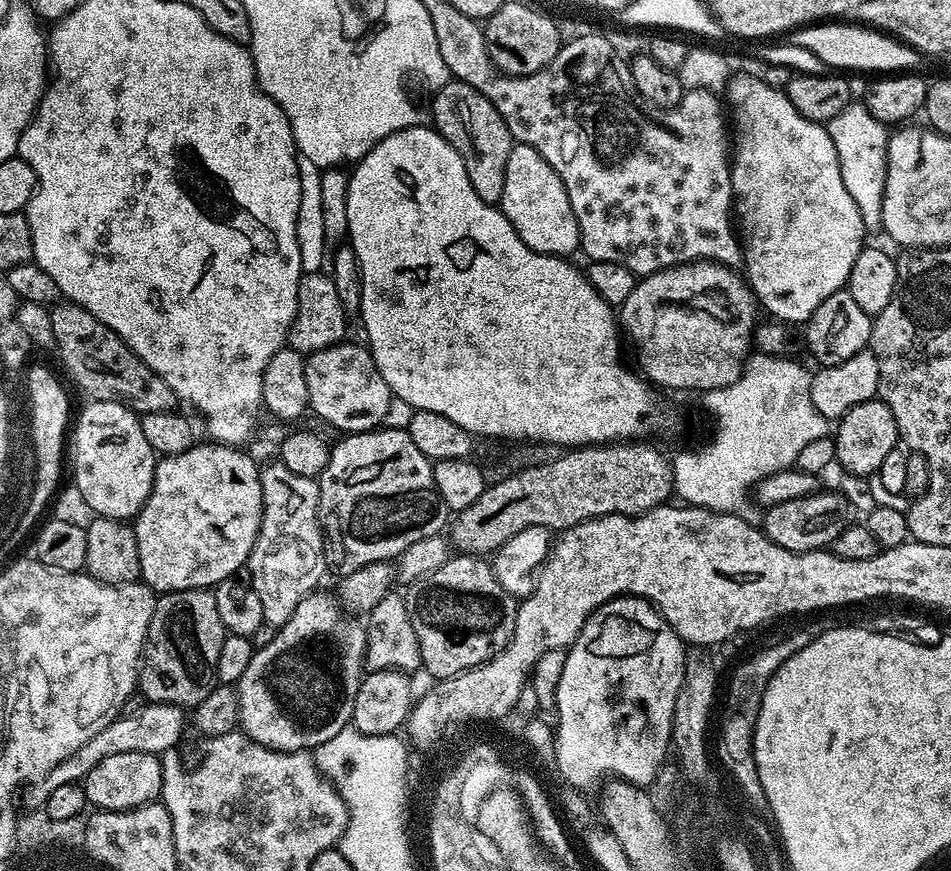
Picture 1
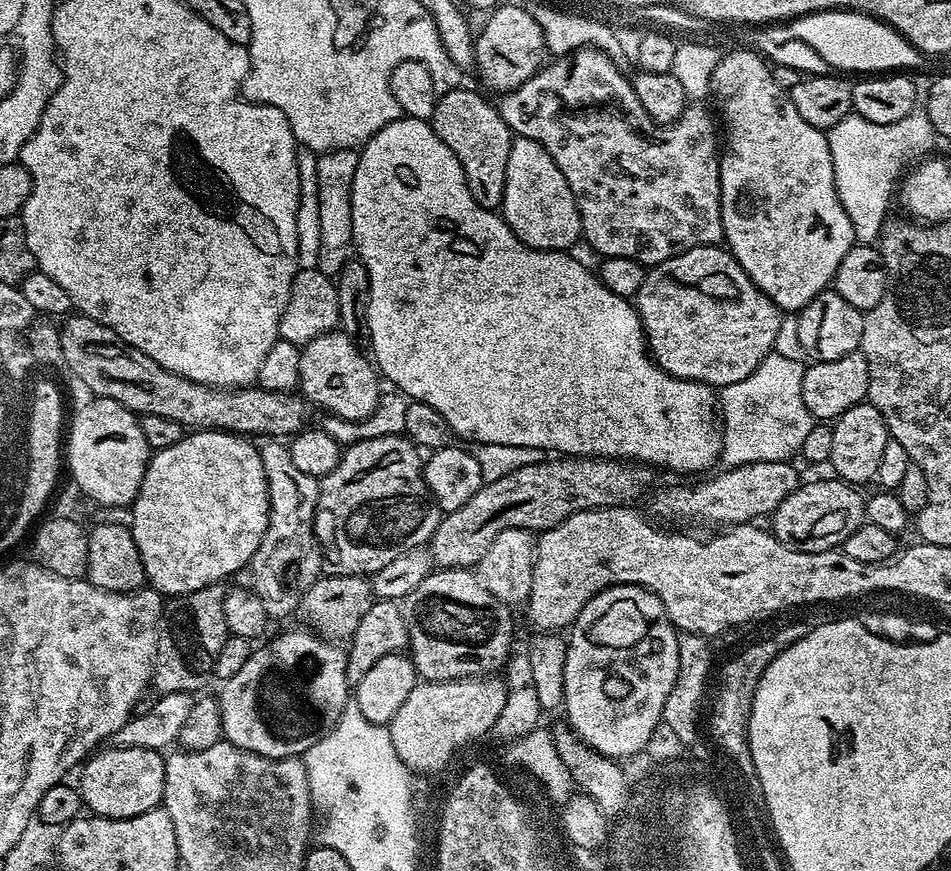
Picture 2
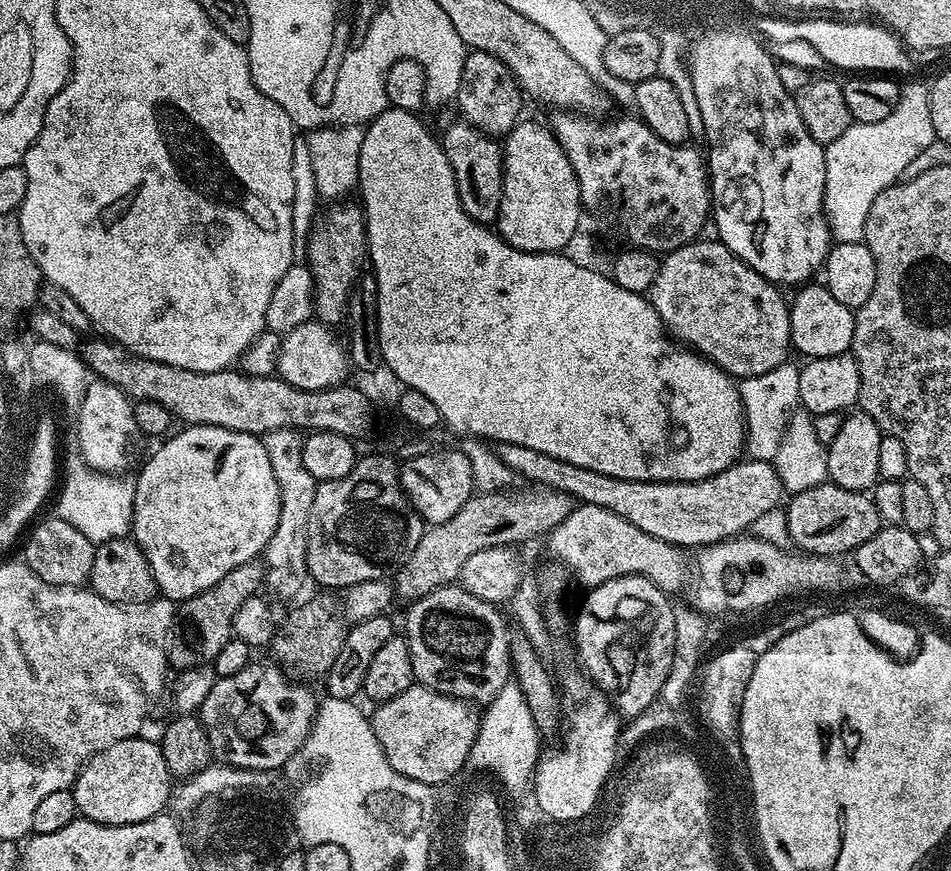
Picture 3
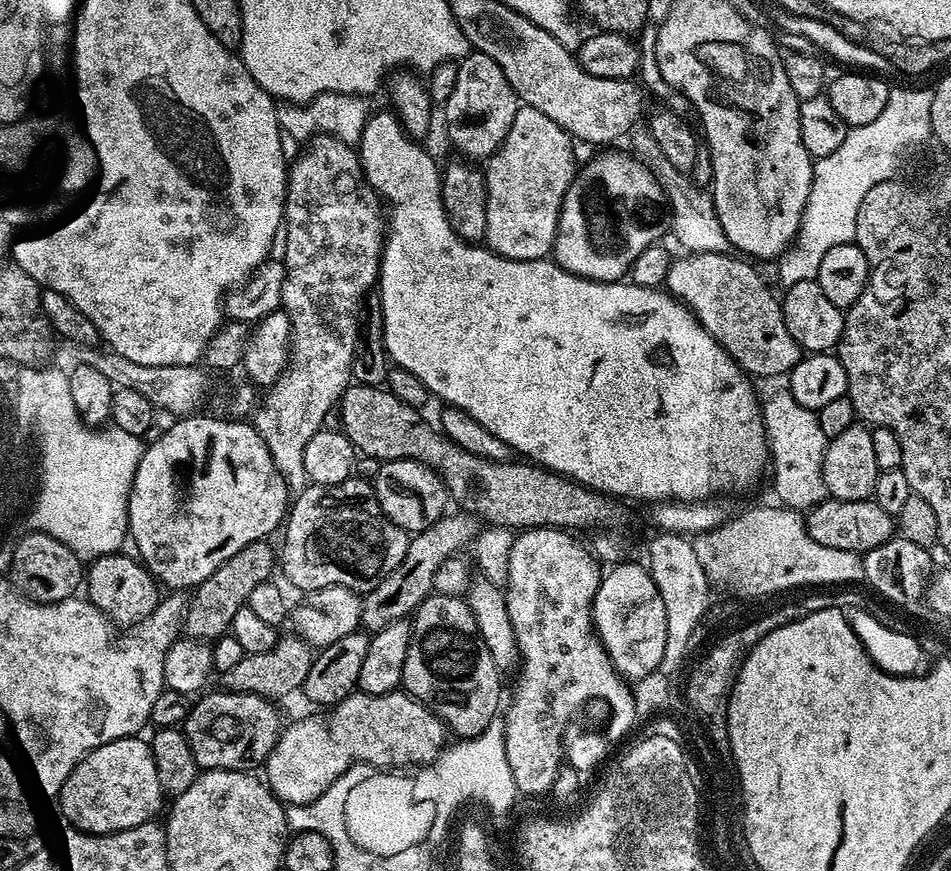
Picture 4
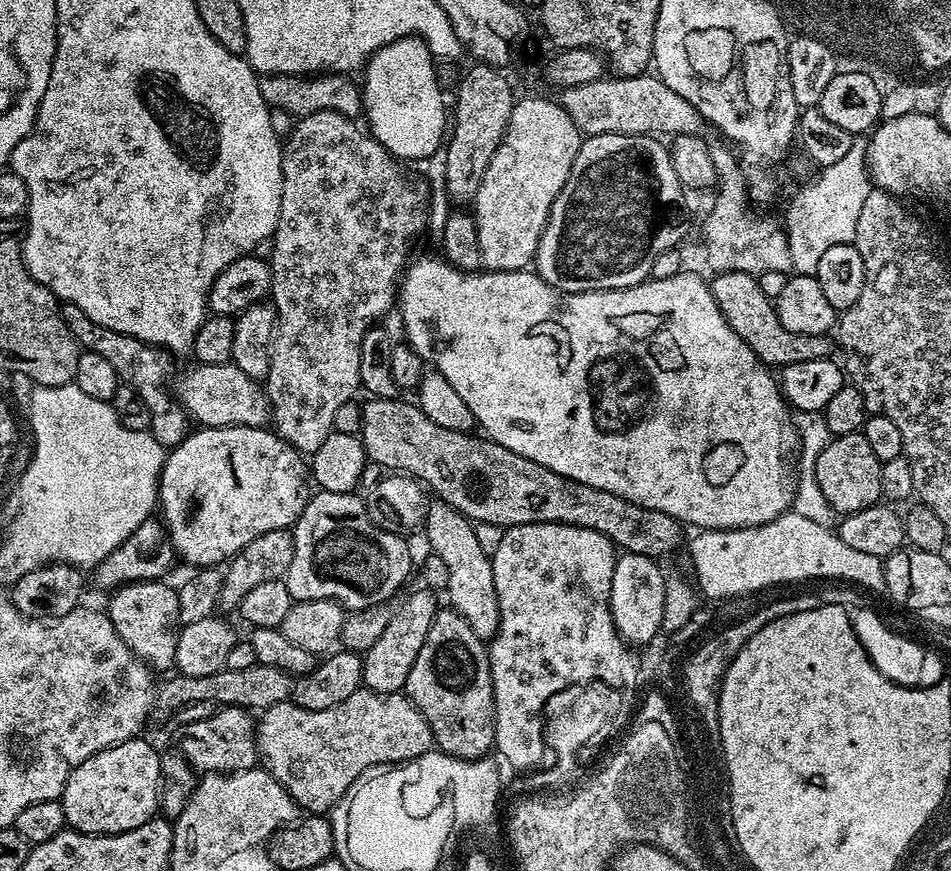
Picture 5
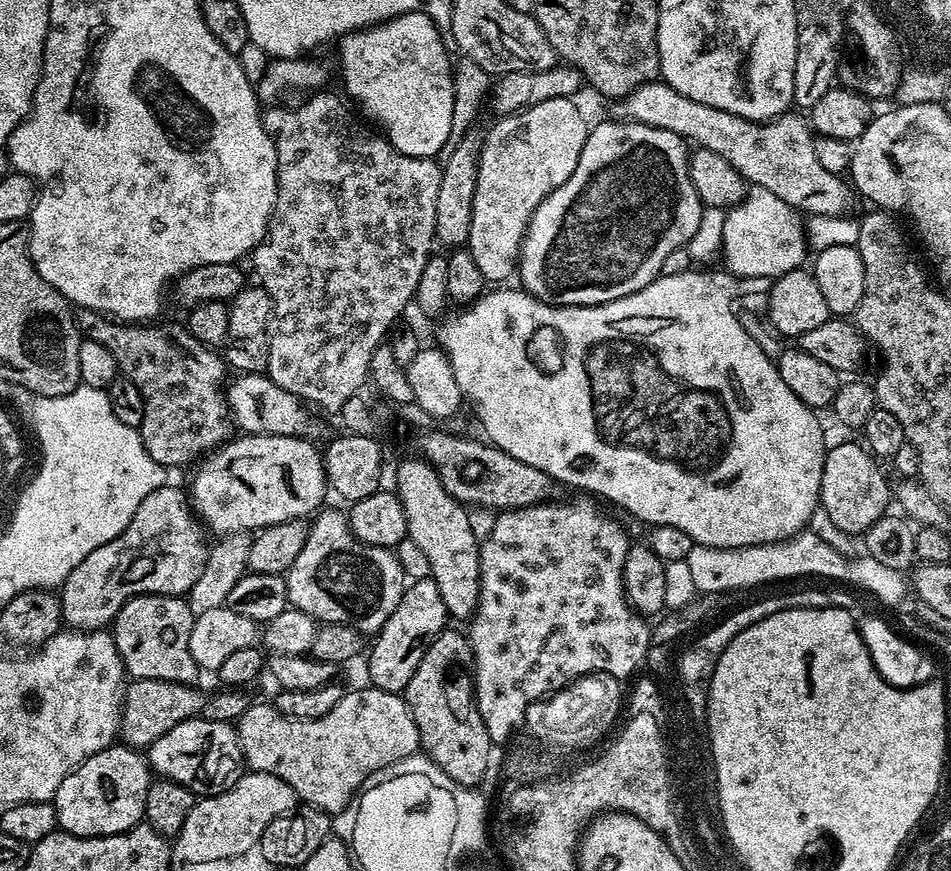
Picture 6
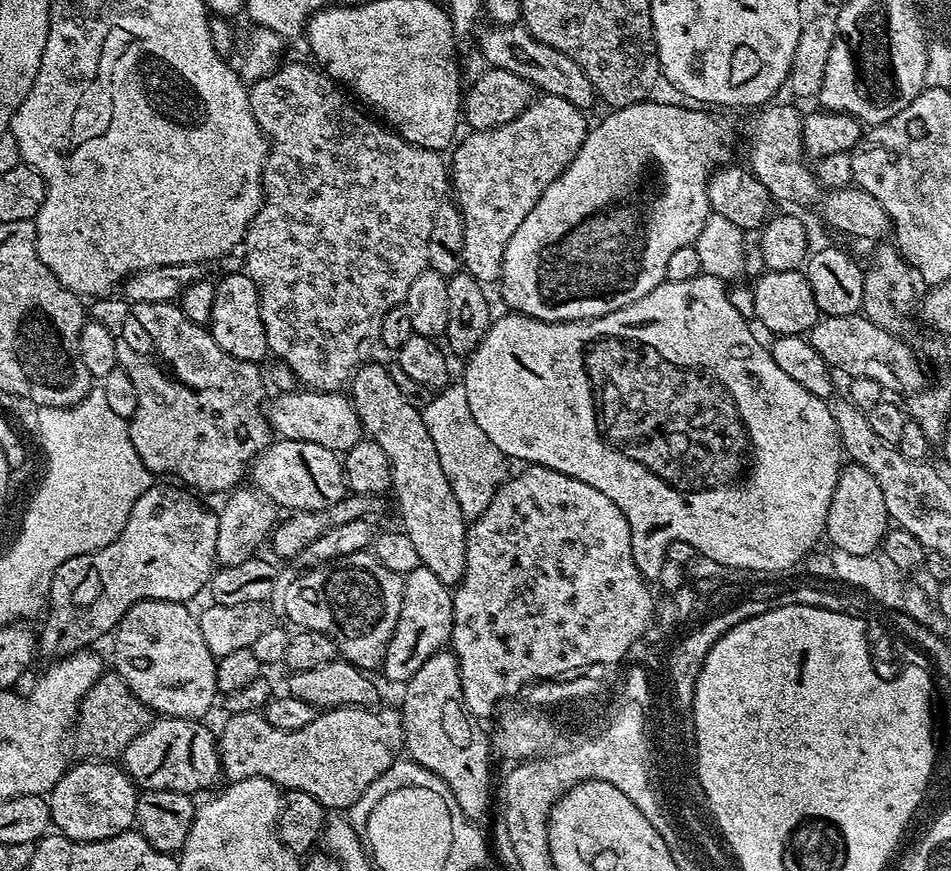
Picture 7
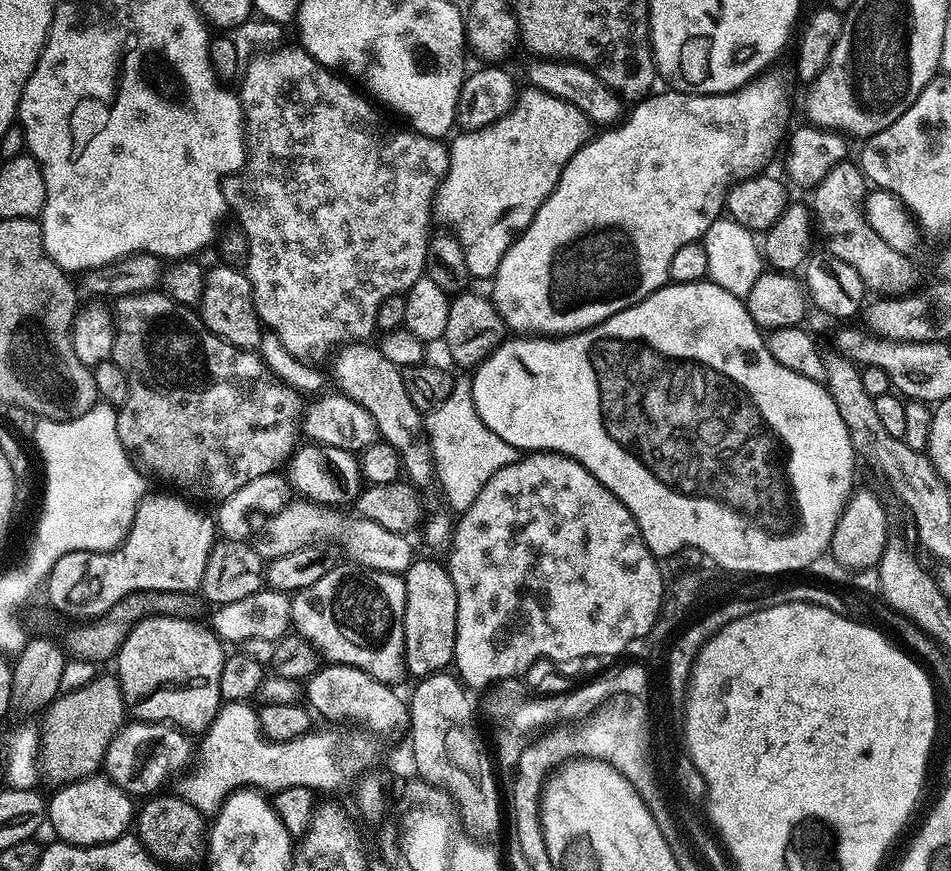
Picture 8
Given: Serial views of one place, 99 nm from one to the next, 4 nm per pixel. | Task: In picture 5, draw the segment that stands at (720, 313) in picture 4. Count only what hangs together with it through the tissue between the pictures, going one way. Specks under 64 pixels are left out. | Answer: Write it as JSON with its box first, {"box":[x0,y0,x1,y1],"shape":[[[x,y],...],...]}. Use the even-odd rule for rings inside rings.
{"box":[710,272,834,370],"shape":[[[721,272],[713,275],[710,280],[712,297],[718,304],[718,310],[726,318],[728,325],[754,350],[756,357],[764,364],[779,370],[794,362],[810,362],[826,360],[833,355],[834,344],[828,336],[803,336],[794,334],[778,322],[775,303],[760,289],[761,281],[749,273]]]}

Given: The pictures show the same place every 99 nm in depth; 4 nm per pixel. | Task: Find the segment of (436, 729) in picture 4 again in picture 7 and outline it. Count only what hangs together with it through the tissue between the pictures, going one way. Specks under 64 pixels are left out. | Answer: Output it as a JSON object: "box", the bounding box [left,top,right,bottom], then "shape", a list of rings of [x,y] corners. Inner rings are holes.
{"box":[218,706,405,810],"shape":[[[368,706],[324,710],[310,722],[310,726],[293,732],[270,726],[270,722],[266,722],[266,718],[260,712],[229,715],[225,719],[220,736],[218,732],[218,751],[223,775],[228,775],[227,779],[232,782],[261,776],[263,780],[269,780],[281,789],[297,788],[310,794],[325,810],[344,810],[340,808],[348,808],[351,804],[359,805],[367,787],[391,767],[393,761],[401,755],[399,752],[405,747],[401,713],[391,712],[388,708],[382,709],[381,712],[372,711],[376,710]]]}

